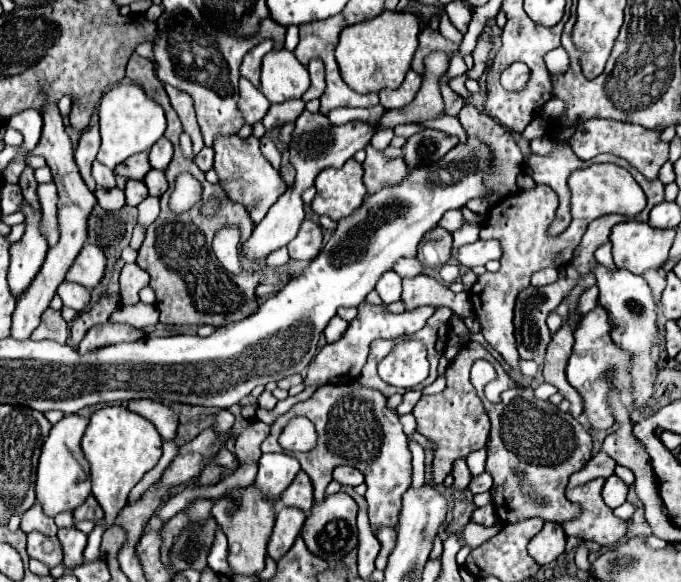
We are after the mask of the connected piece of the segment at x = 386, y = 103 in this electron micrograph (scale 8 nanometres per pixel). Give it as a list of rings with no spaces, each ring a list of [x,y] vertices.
[[[410,70],[410,72],[406,74],[406,80],[402,82],[400,88],[396,88],[396,90],[380,90],[380,92],[378,92],[380,104],[382,104],[386,110],[404,108],[404,106],[408,106],[408,104],[416,98],[416,94],[418,94],[418,90],[420,90],[420,84],[422,84],[422,76],[416,74],[414,70]]]

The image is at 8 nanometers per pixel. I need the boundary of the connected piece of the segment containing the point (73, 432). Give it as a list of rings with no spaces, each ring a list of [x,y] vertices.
[[[66,414],[58,424],[52,426],[40,454],[38,462],[38,480],[36,480],[36,500],[42,504],[44,512],[48,516],[56,516],[64,510],[78,508],[86,496],[90,496],[90,476],[88,470],[78,462],[78,458],[72,454],[68,444],[80,444],[84,430],[88,426],[88,418],[80,414]]]

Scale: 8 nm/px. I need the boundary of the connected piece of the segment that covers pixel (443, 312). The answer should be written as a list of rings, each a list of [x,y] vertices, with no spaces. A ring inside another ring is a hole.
[[[440,306],[426,322],[426,326],[422,330],[418,330],[414,334],[414,338],[420,338],[426,344],[428,350],[428,362],[430,362],[430,376],[420,383],[415,389],[422,390],[428,384],[432,384],[436,380],[436,368],[438,368],[438,360],[444,354],[446,342],[448,342],[448,320],[452,316],[450,308]]]

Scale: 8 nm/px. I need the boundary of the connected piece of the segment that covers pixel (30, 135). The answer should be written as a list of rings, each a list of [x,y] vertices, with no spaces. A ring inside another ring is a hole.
[[[24,110],[24,112],[16,114],[16,116],[12,116],[6,126],[12,126],[12,128],[16,128],[18,132],[22,132],[24,144],[20,146],[20,150],[22,150],[22,152],[30,152],[30,150],[38,144],[38,140],[40,140],[42,116],[40,116],[38,110]]]

